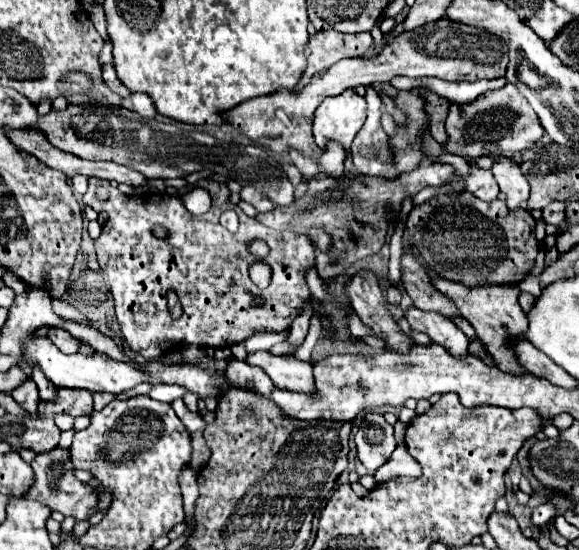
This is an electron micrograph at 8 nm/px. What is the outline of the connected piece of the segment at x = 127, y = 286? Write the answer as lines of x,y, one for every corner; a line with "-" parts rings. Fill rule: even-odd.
90,177
88,179
88,193
84,195
84,203
90,205
94,211
108,213
108,221
102,227
100,237
94,241
98,263
108,279
110,293
116,301
116,319
120,323
120,331
128,347
140,353
144,359
158,359
162,353
168,353
178,347
178,343
198,345
198,347
232,347
234,343
250,339
258,331
268,333
282,333
286,331
294,317
300,315
300,305
310,299
306,271
316,267
314,259
314,245
302,233
294,231
274,231
260,225
256,219
248,217
240,211
238,205
228,201
230,191
224,183
214,181
200,181
200,187
206,187
212,197
212,209
200,217
192,215
180,195
166,195
166,193
144,193
144,195
124,195
118,187
112,187
110,181
-
104,185
110,191
110,199
106,203
96,201
96,187
-
226,209
234,209
240,217
240,231
230,233
220,225
220,215
-
162,225
168,229
166,239
158,239
152,235
152,227
-
252,239
264,239
270,245
270,253
262,259
272,269
272,281
266,289
258,289
248,271
254,265
254,257
248,253
248,243
-
176,289
178,299
182,303
182,315
174,319
166,307
166,291

